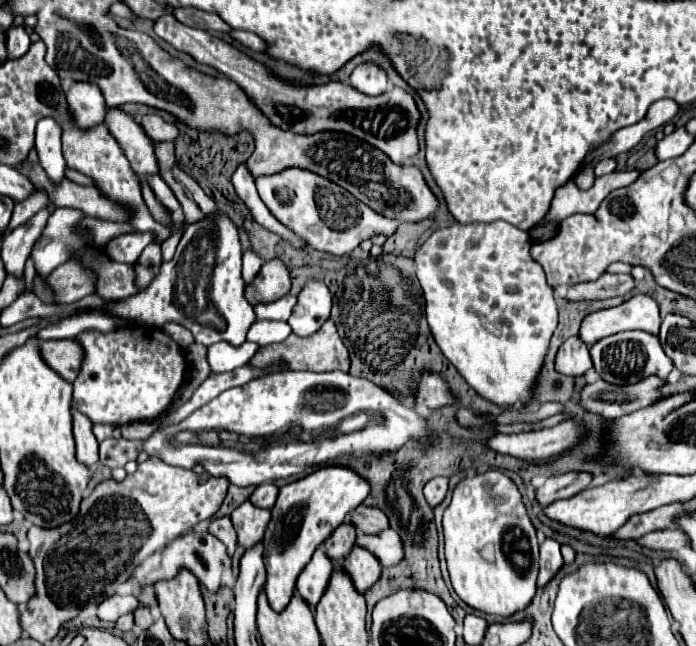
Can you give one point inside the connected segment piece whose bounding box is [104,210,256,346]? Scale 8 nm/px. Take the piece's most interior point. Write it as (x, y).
(201, 288)

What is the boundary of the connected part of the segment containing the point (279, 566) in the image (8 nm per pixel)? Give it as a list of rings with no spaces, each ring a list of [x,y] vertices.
[[[322,466],[312,474],[280,488],[276,506],[272,508],[272,522],[264,534],[264,562],[266,562],[266,594],[274,610],[284,610],[290,602],[298,574],[312,558],[318,544],[322,544],[346,516],[360,506],[370,494],[370,482],[348,466]]]

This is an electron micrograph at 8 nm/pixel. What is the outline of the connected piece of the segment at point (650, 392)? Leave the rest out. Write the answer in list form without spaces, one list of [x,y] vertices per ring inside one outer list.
[[[644,378],[630,386],[616,386],[604,380],[596,380],[592,384],[584,384],[580,390],[580,406],[586,412],[604,416],[604,418],[618,418],[624,414],[632,414],[640,408],[650,406],[658,400],[658,386],[666,382],[660,378]]]

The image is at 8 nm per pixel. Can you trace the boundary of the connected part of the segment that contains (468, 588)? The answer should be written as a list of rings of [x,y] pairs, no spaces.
[[[502,470],[494,472],[476,472],[474,476],[462,478],[454,492],[450,506],[444,510],[442,518],[444,540],[446,540],[446,562],[452,586],[456,594],[472,608],[484,610],[488,614],[510,616],[518,610],[524,610],[534,592],[536,592],[536,576],[538,576],[538,540],[536,530],[528,518],[526,506],[522,502],[522,494],[516,484]]]

